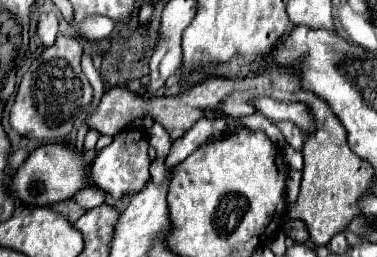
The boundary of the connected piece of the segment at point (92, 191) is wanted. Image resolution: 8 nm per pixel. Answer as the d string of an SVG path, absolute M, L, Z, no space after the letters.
M87 184L85 188L81 188L81 190L73 196L73 200L75 200L79 206L83 206L85 210L89 210L89 208L93 208L93 206L103 204L103 202L105 202L105 194L99 192L99 188L95 188L93 184Z

